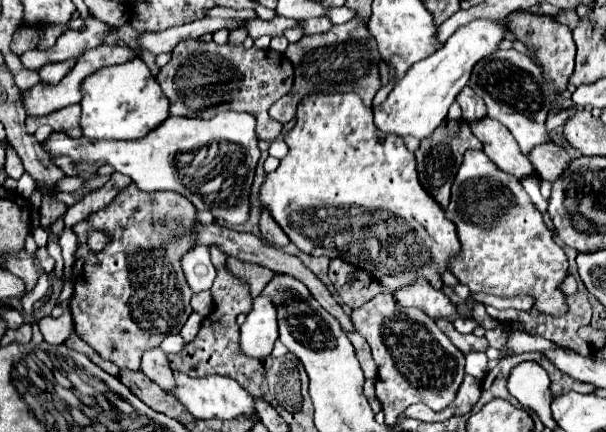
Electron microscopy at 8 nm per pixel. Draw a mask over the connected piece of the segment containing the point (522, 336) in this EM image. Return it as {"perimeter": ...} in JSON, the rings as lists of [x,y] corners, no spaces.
{"perimeter":[[[512,331],[506,343],[506,349],[510,349],[514,355],[516,353],[526,353],[526,351],[542,351],[542,349],[552,349],[556,343],[544,339],[544,337],[530,337],[528,333],[522,331]]]}

